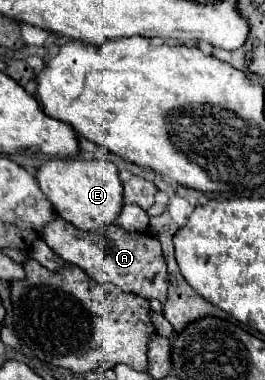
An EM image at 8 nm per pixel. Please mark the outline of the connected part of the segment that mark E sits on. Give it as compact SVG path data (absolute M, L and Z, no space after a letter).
M52 158L38 166L36 182L56 214L80 230L96 230L112 224L122 208L122 182L118 178L118 168L108 160Z

